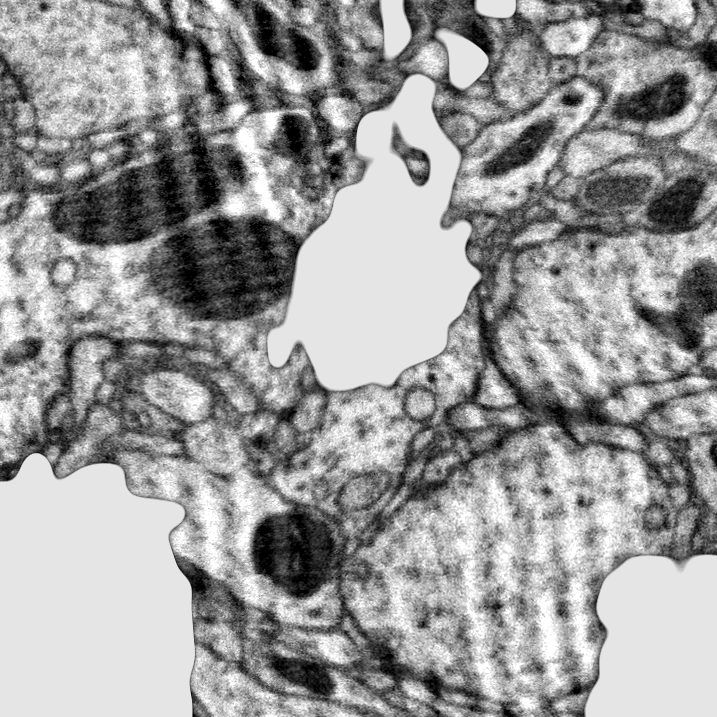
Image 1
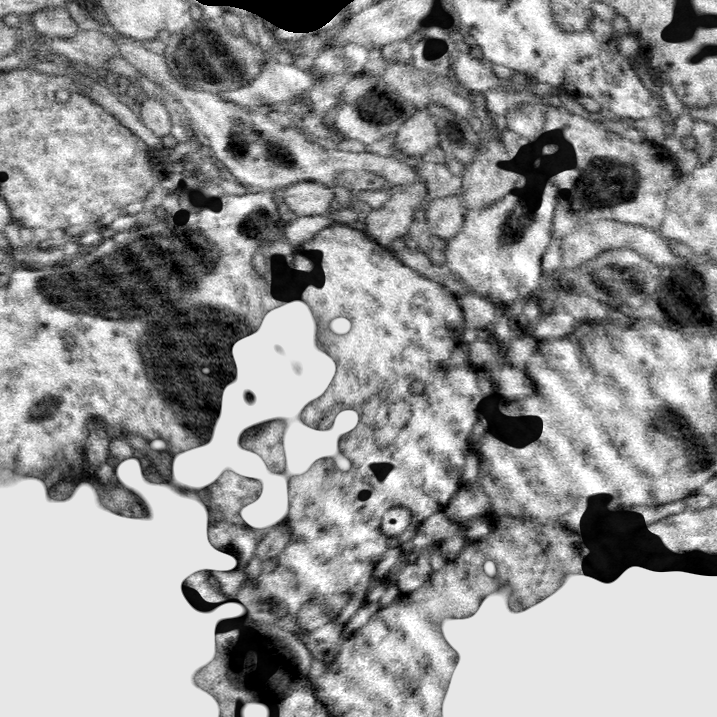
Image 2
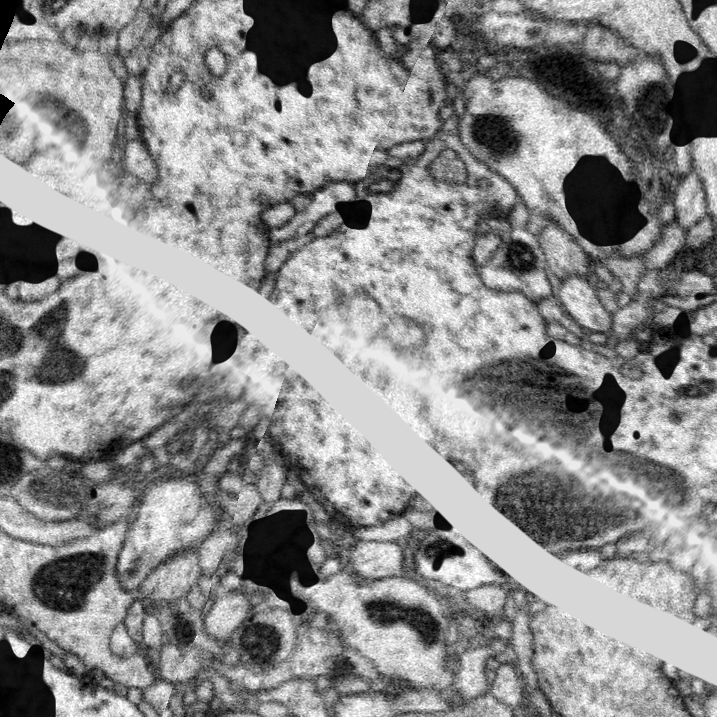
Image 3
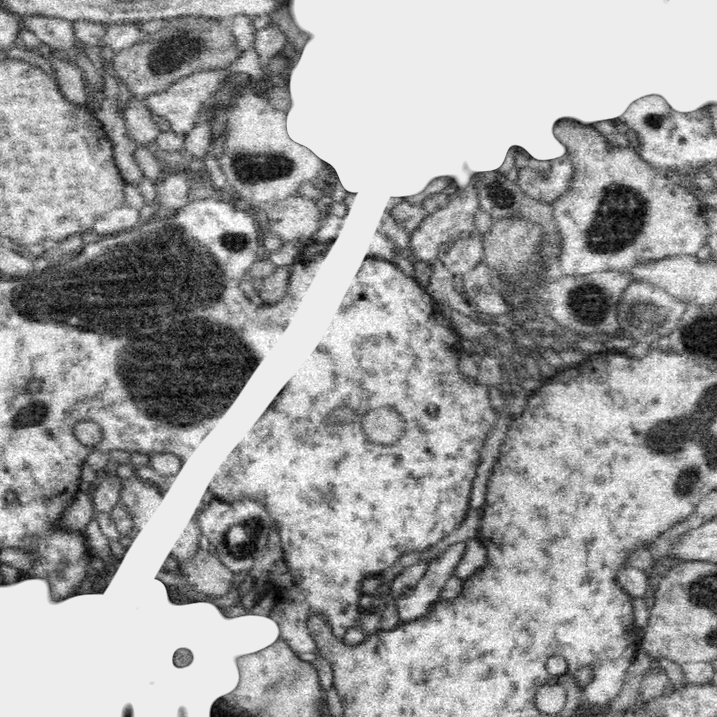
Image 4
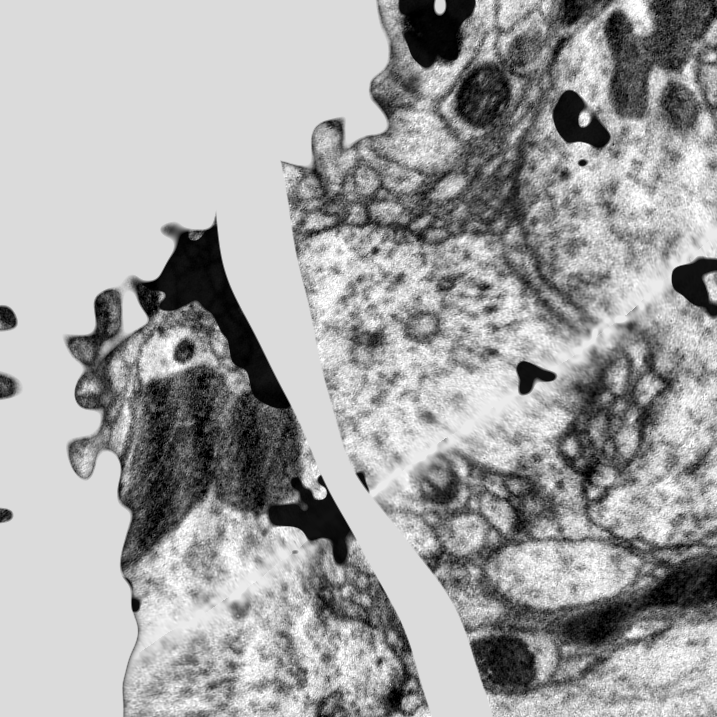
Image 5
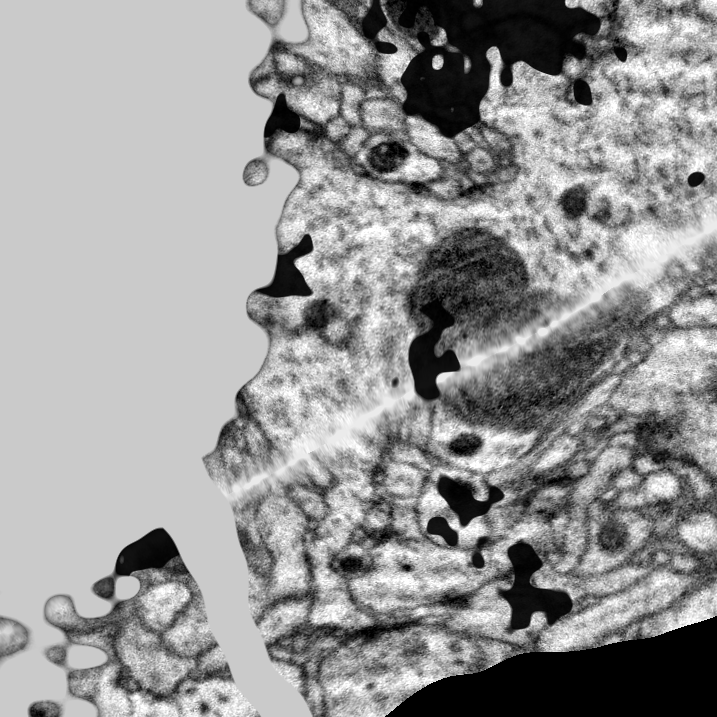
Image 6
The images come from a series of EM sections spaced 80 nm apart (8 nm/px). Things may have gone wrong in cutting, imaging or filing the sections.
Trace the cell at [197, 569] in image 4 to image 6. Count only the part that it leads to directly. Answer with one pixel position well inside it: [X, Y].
[385, 113]

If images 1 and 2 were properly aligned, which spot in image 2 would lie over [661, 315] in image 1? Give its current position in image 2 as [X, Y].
[687, 426]

